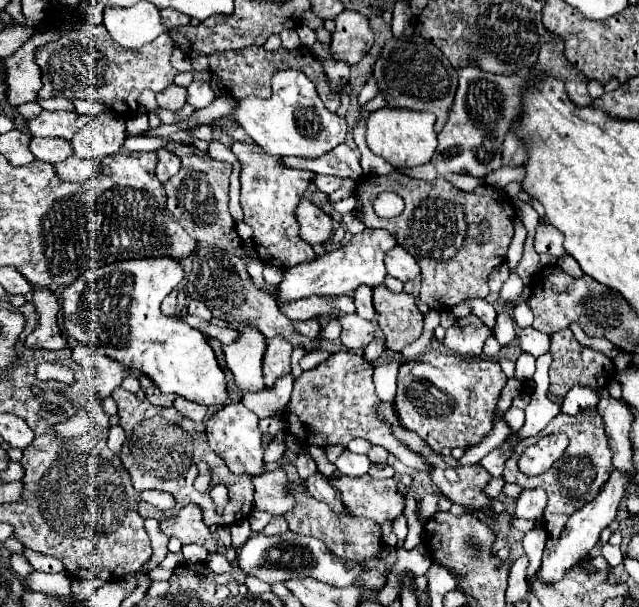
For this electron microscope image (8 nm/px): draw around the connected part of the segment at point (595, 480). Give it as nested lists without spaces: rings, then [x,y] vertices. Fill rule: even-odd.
[[[591,407],[589,413],[583,413],[583,415],[577,415],[577,417],[557,415],[539,435],[529,437],[529,439],[523,439],[515,447],[513,455],[507,459],[505,469],[503,469],[503,479],[507,483],[517,483],[517,485],[521,485],[525,489],[537,489],[537,487],[545,489],[545,493],[547,493],[547,505],[545,505],[545,511],[543,511],[545,529],[549,533],[549,537],[559,537],[561,535],[561,529],[565,527],[565,523],[571,517],[571,513],[575,513],[577,507],[581,509],[583,505],[587,505],[589,501],[593,501],[597,497],[597,493],[607,483],[611,471],[613,471],[613,465],[611,465],[609,441],[607,441],[607,435],[605,435],[605,423],[603,423],[603,417],[597,413],[597,407]],[[551,431],[569,433],[569,439],[571,441],[569,441],[569,447],[565,449],[563,457],[549,471],[545,471],[543,475],[537,475],[537,477],[523,475],[517,469],[517,461],[519,461],[523,449],[527,449],[529,445],[537,443],[539,437],[545,437]]]

